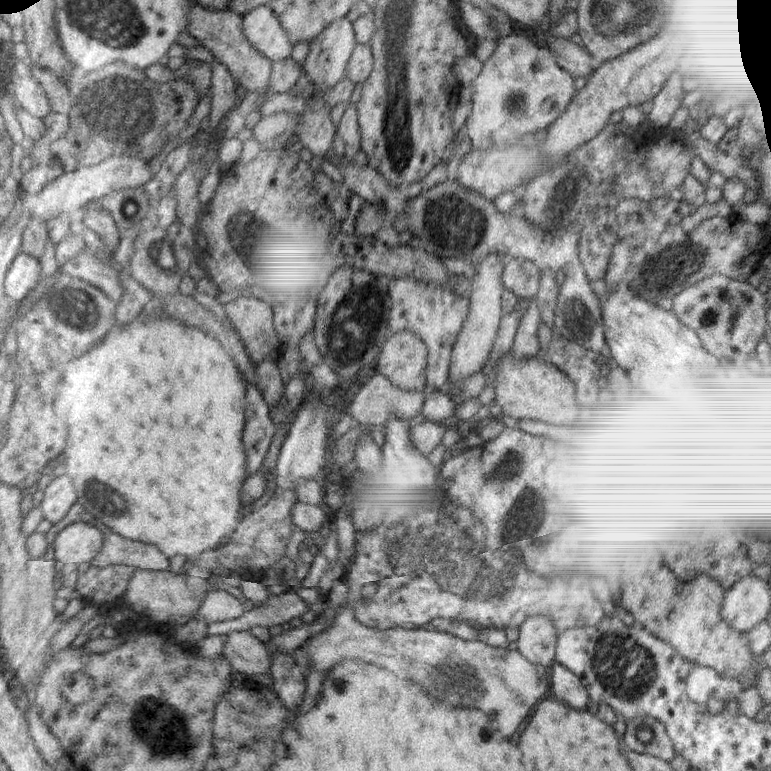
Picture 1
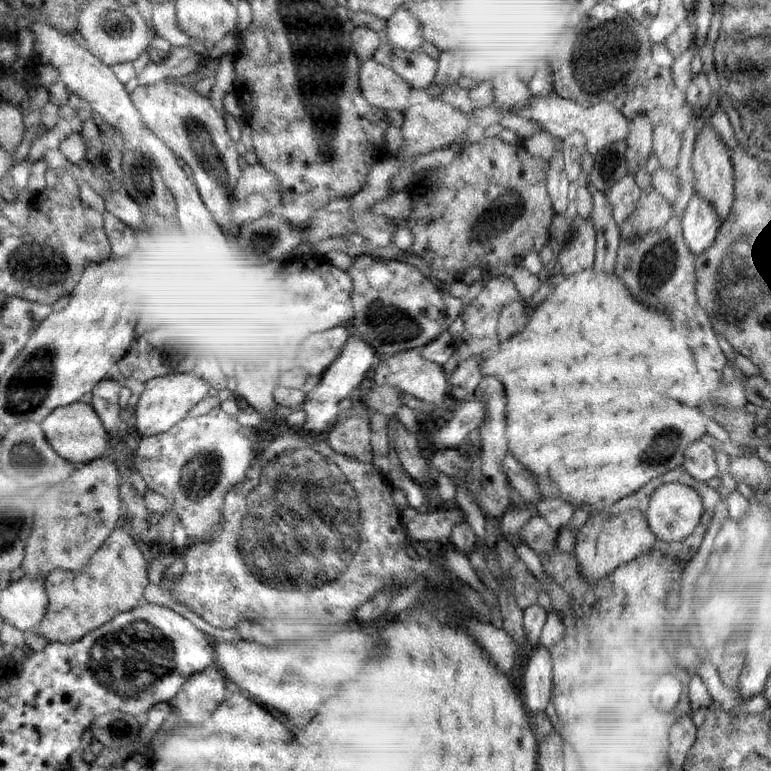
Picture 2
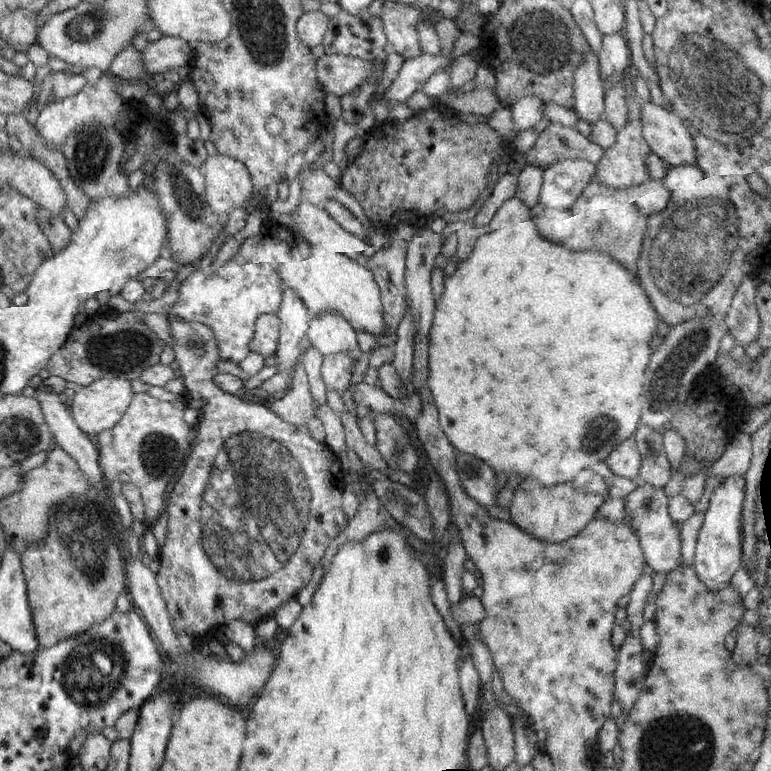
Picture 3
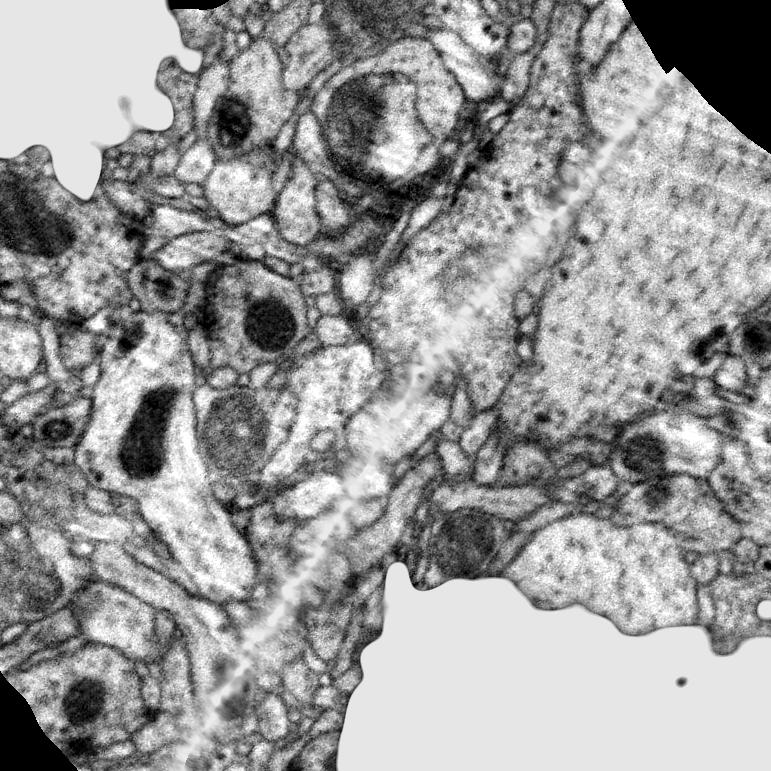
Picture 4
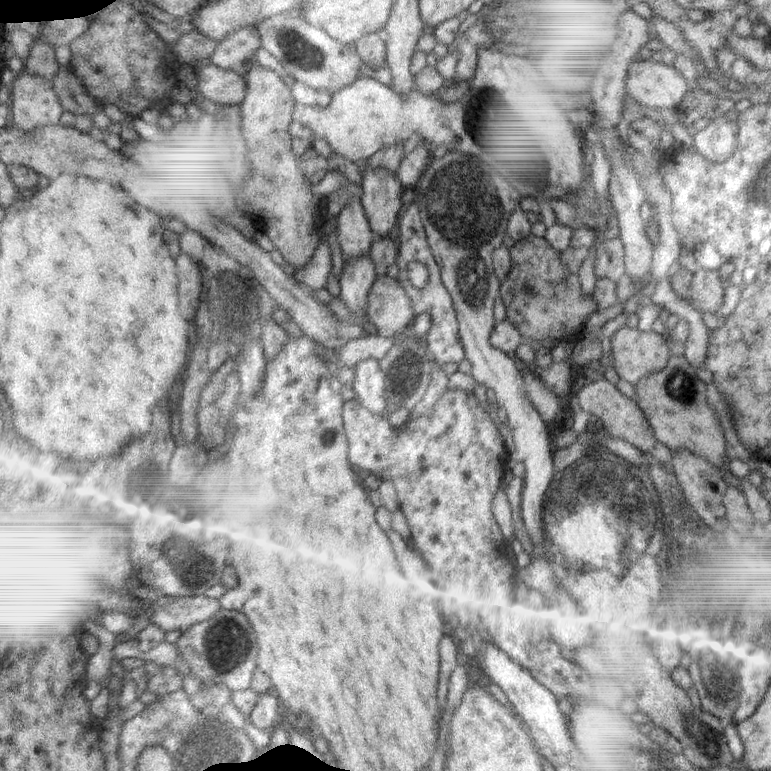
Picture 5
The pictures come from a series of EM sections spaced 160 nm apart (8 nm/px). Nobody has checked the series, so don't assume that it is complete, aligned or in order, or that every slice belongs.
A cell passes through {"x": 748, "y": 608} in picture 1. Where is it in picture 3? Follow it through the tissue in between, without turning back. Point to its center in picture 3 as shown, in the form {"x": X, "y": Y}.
{"x": 7, "y": 606}

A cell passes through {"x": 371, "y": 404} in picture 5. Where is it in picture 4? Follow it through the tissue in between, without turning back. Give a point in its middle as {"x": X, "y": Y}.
{"x": 430, "y": 411}

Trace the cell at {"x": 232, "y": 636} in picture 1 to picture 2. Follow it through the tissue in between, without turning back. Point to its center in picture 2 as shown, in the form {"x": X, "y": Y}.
{"x": 537, "y": 677}

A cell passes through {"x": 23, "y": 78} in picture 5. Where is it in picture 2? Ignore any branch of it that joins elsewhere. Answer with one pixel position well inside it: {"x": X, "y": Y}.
{"x": 711, "y": 174}

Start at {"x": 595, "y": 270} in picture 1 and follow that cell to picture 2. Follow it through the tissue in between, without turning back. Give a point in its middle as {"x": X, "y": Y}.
{"x": 121, "y": 239}

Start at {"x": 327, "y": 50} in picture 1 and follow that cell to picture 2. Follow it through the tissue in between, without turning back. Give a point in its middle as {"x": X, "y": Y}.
{"x": 403, "y": 35}

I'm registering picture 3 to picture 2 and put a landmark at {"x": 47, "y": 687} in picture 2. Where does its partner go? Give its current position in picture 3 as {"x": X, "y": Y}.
{"x": 24, "y": 705}

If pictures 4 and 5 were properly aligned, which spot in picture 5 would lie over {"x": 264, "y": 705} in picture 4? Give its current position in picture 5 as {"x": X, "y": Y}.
{"x": 242, "y": 45}

